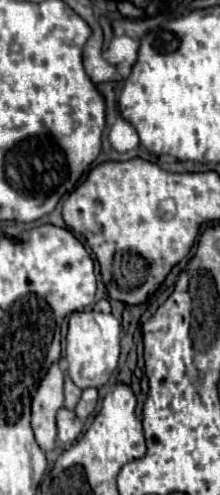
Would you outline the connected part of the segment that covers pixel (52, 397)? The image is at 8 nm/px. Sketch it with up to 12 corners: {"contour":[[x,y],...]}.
{"contour":[[49,367],[33,397],[33,433],[43,451],[57,439],[63,373]]}

